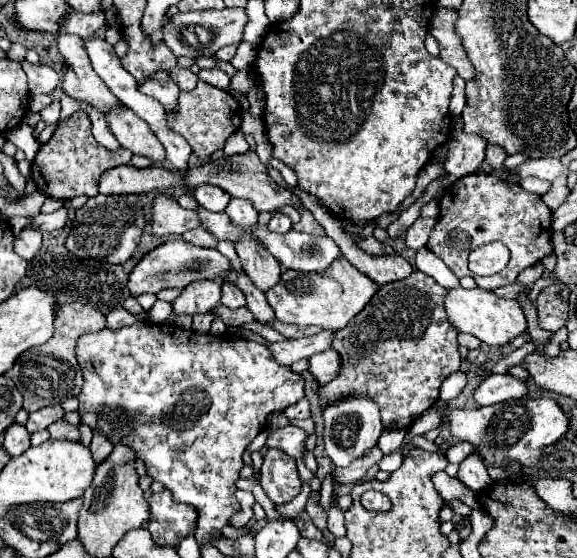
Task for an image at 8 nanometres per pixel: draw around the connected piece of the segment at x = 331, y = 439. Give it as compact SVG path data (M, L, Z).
M347 398L337 404L331 404L323 410L325 418L325 454L333 460L335 466L349 466L355 458L365 456L365 452L373 450L377 446L377 440L381 436L381 418L379 408L369 398Z

